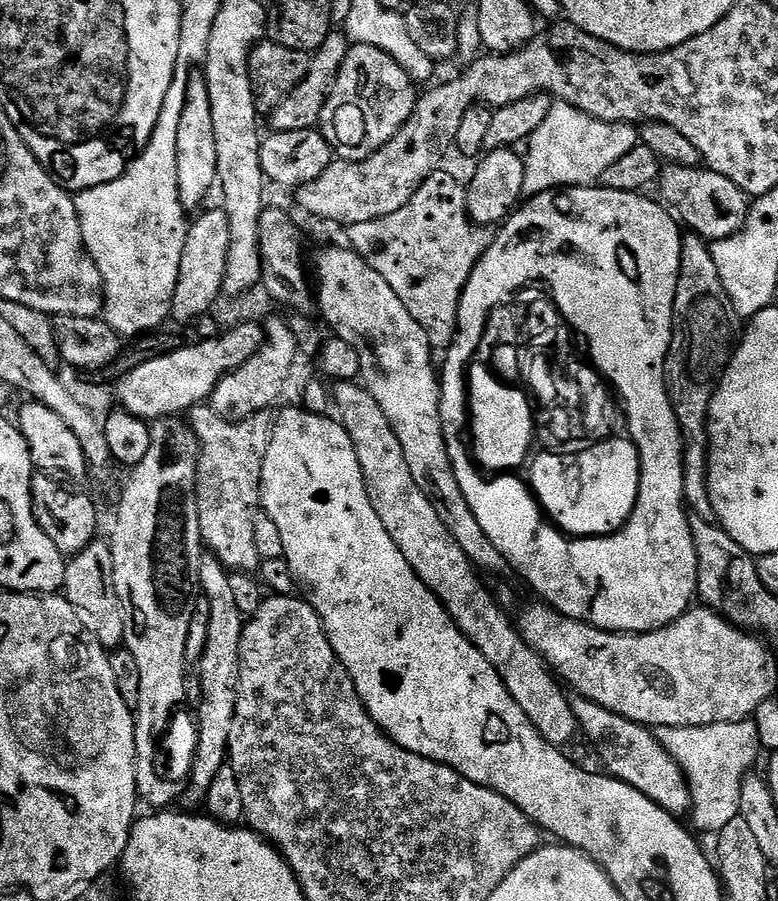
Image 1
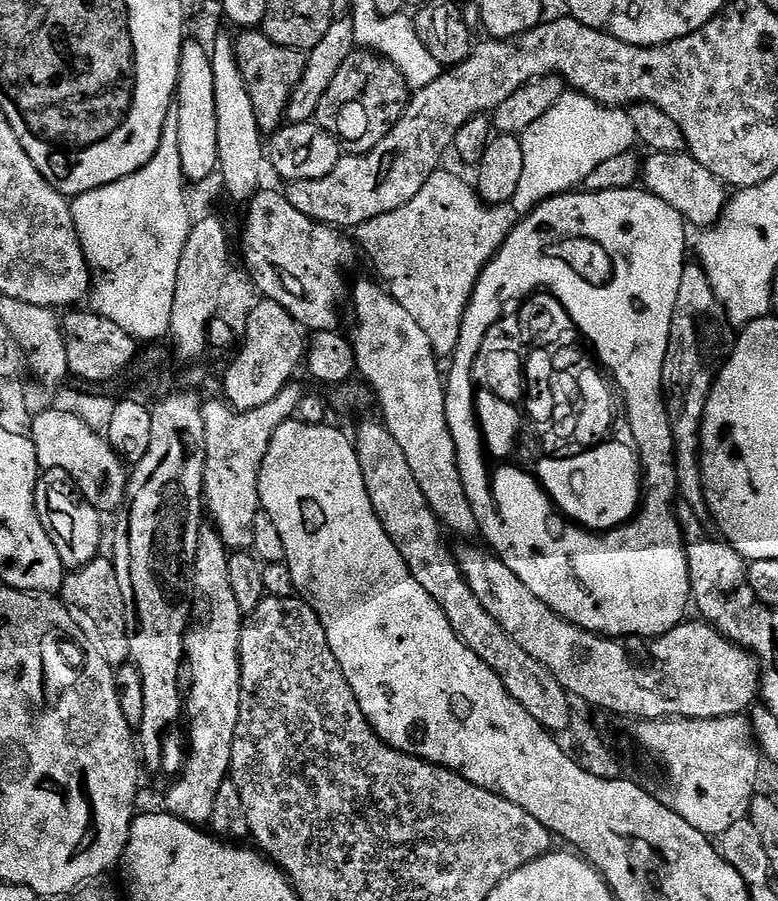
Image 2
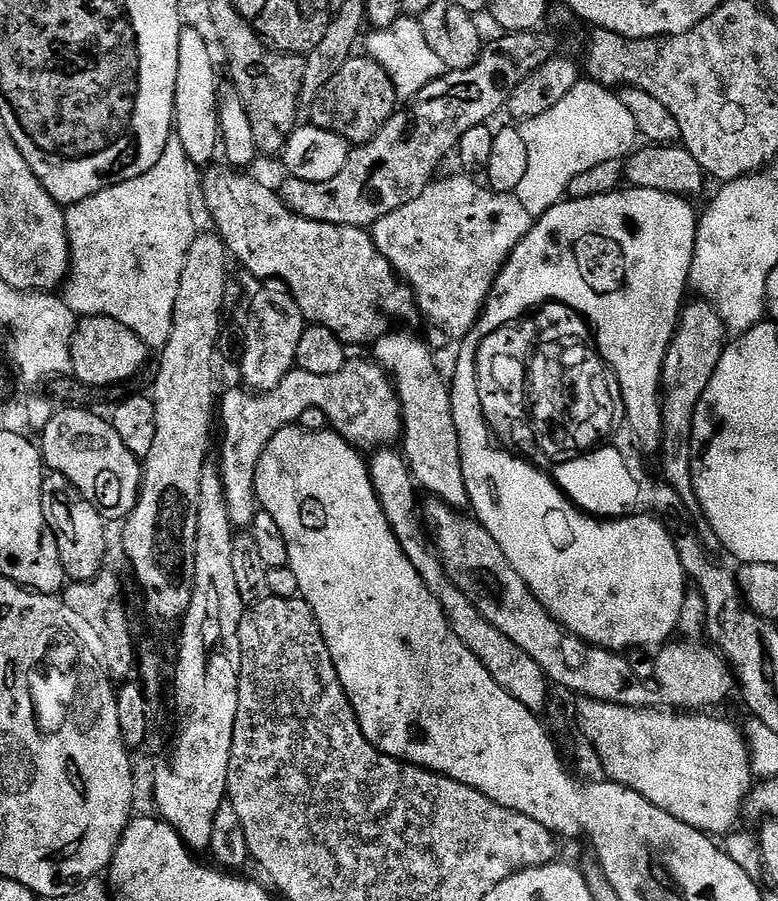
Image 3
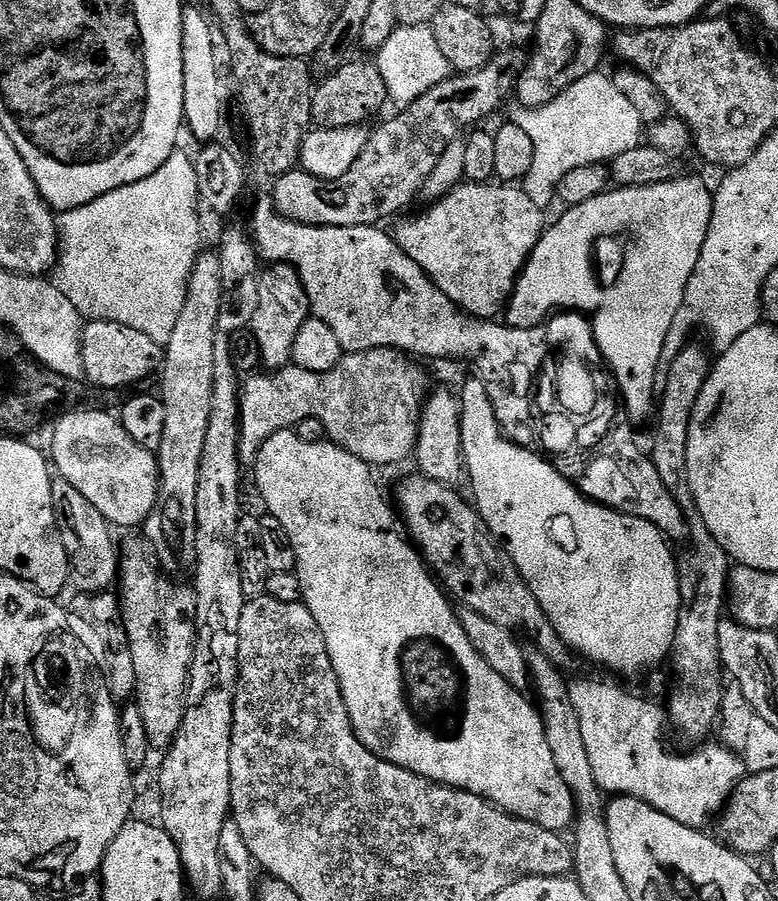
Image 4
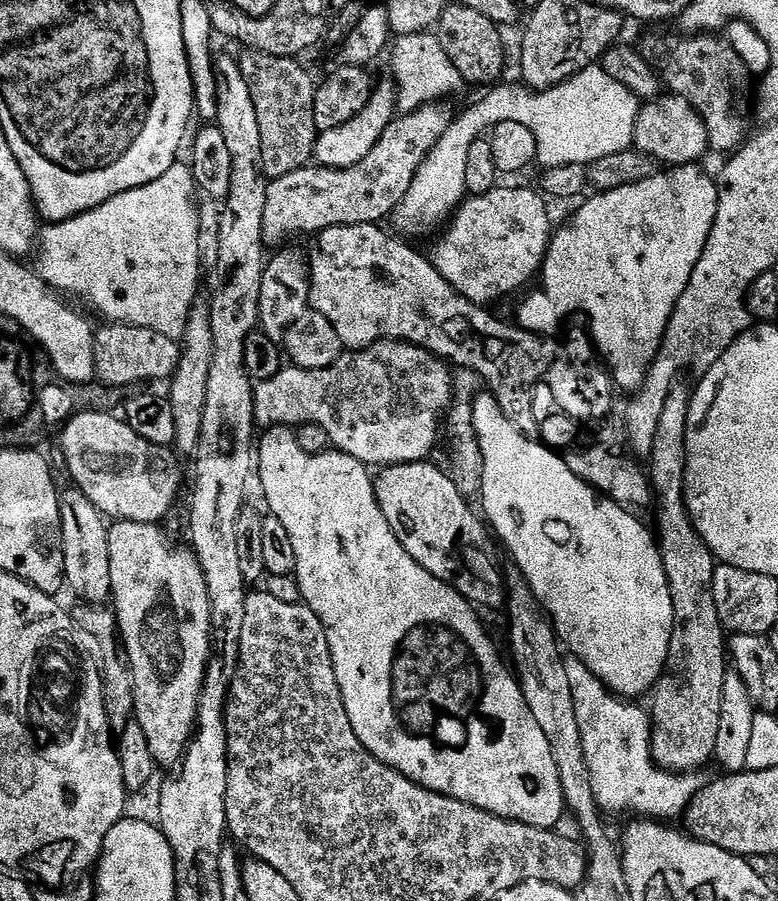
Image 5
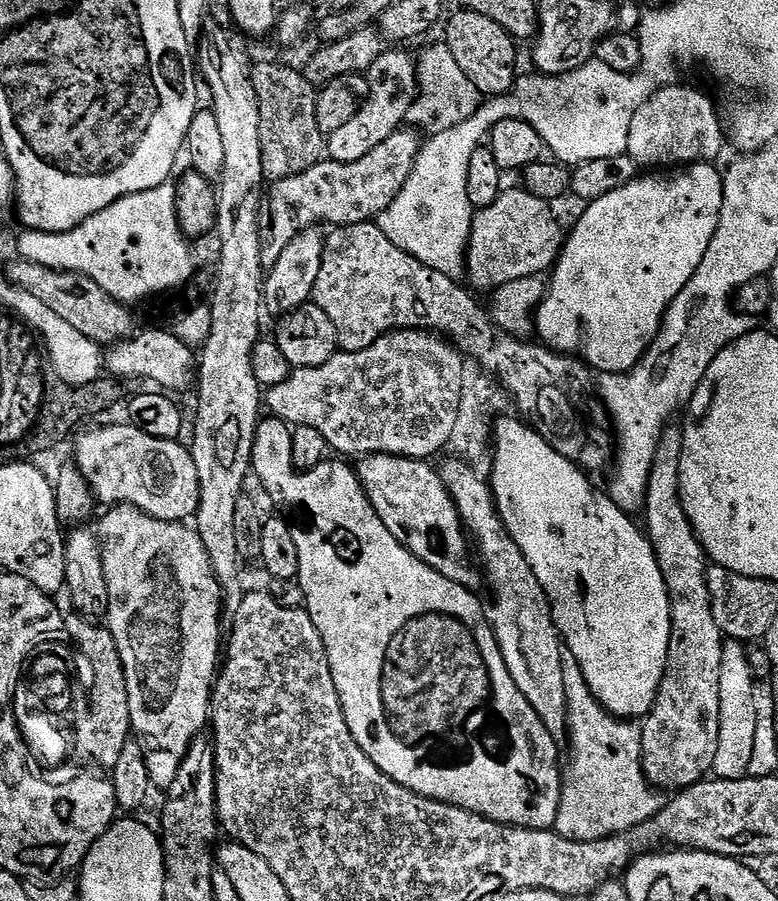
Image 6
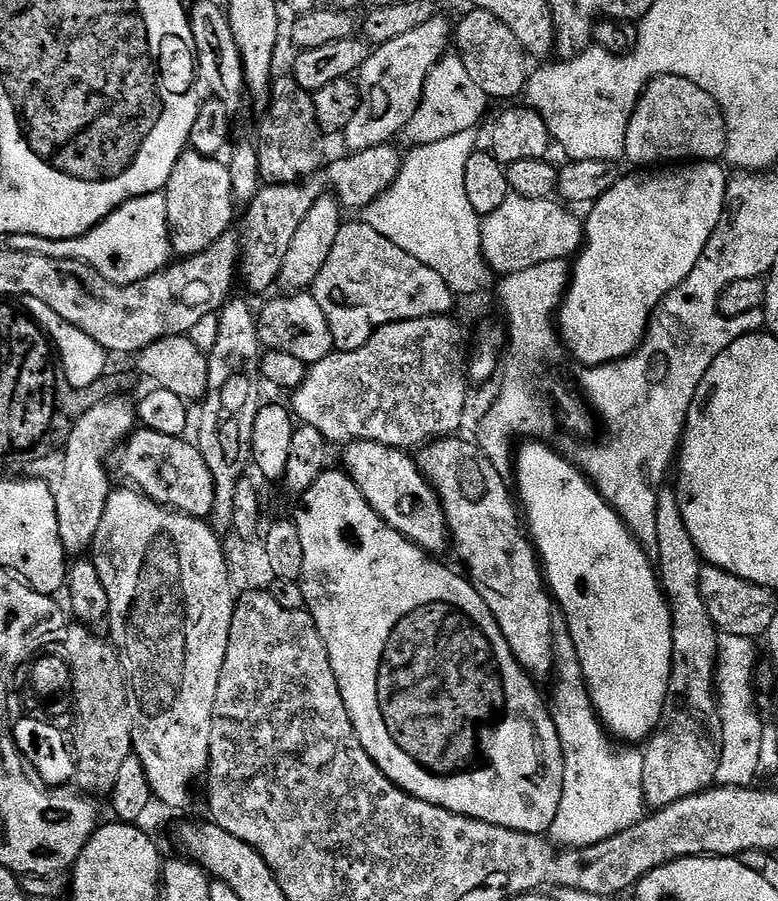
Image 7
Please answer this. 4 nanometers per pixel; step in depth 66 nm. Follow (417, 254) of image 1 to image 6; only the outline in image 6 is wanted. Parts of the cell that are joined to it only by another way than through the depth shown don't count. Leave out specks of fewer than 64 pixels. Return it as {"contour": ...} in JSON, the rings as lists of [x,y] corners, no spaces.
{"contour":[[[517,186],[517,188],[510,189],[509,192],[508,189],[501,191],[500,197],[490,207],[479,209],[473,220],[471,217],[470,231],[466,236],[467,283],[473,289],[495,290],[506,286],[506,282],[518,282],[518,278],[530,278],[547,273],[555,265],[566,239],[565,229],[560,229],[560,224],[556,221],[552,208],[553,205],[549,201],[538,198],[533,192]]]}

